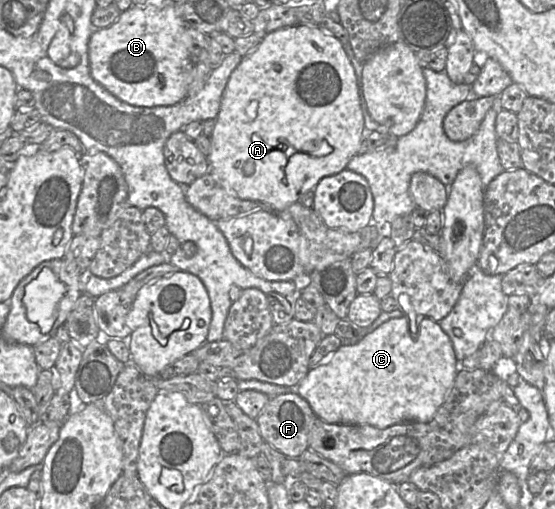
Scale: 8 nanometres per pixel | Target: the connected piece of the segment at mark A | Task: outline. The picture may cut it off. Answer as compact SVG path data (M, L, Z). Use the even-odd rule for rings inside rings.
M297 25L278 29L267 34L255 51L242 57L228 79L222 94L216 124L210 136L209 172L215 181L231 195L243 200L265 203L274 212L281 213L293 203L298 202L303 193L314 189L323 177L337 174L347 167L351 158L358 153L363 129L364 116L355 70L340 41L333 35L320 30L318 26Z

